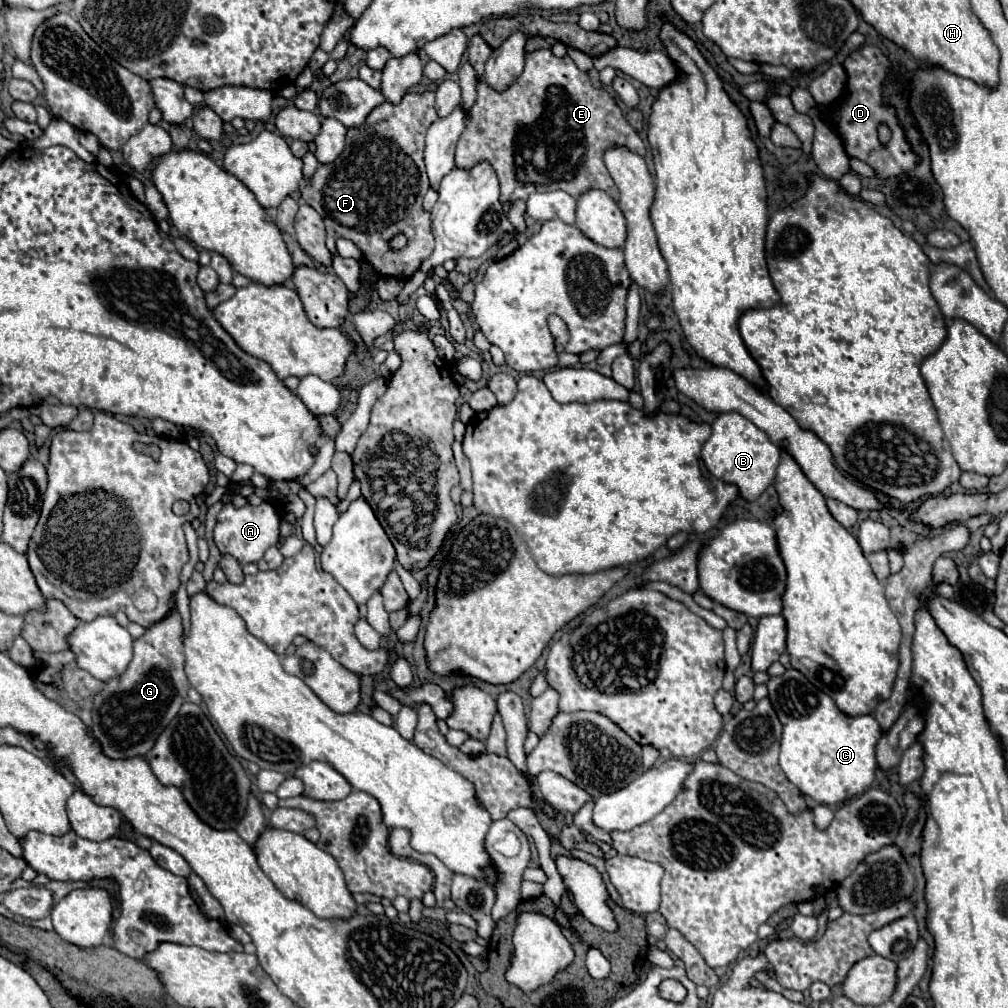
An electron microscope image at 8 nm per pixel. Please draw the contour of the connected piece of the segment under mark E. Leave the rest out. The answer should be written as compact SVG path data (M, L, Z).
M539 49L525 55L525 71L519 79L507 87L507 91L497 93L485 81L479 79L477 103L471 109L471 119L463 135L457 141L455 167L471 169L475 163L487 161L501 185L501 203L513 203L517 199L527 199L531 193L545 193L563 189L573 197L579 197L591 189L605 191L611 199L619 199L619 191L607 173L603 163L603 151L607 147L627 147L637 155L645 155L645 143L635 133L635 129L625 121L615 99L605 89L595 89L589 75L573 63L571 57L555 57L549 49Z

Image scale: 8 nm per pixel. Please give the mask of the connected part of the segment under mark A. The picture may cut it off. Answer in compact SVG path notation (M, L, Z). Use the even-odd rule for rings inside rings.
M263 501L259 507L253 507L247 503L245 507L239 507L239 509L233 507L231 503L225 503L221 513L217 515L213 539L215 539L215 543L223 555L225 553L233 555L241 565L257 563L271 545L277 545L281 518L279 511L275 509L275 504L269 501Z

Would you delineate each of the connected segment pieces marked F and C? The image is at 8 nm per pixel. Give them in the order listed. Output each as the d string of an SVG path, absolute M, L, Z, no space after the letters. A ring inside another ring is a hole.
M407 93L399 105L391 105L385 101L383 105L375 107L365 123L357 129L349 129L349 141L345 145L345 151L329 165L319 165L315 175L307 181L307 185L301 189L301 199L311 205L323 219L327 227L327 247L331 253L335 251L335 241L339 237L351 239L359 249L365 253L365 259L387 277L411 277L421 263L431 255L433 251L433 235L431 235L431 221L429 213L423 211L421 203L429 189L429 179L425 173L423 163L423 147L425 147L425 133L431 123L439 119L435 111L435 93ZM403 233L407 235L407 247L403 251L391 249L389 241L391 235Z
M787 669L781 677L771 677L767 681L767 689L769 689L771 705L783 725L779 765L783 773L787 775L787 779L793 785L797 785L801 793L813 797L815 801L823 805L837 805L853 795L867 791L875 779L875 771L877 771L875 747L877 747L877 741L881 739L881 727L875 721L875 717L873 715L857 715L857 717L845 715L843 711L839 711L839 707L827 693L819 691L797 669Z

